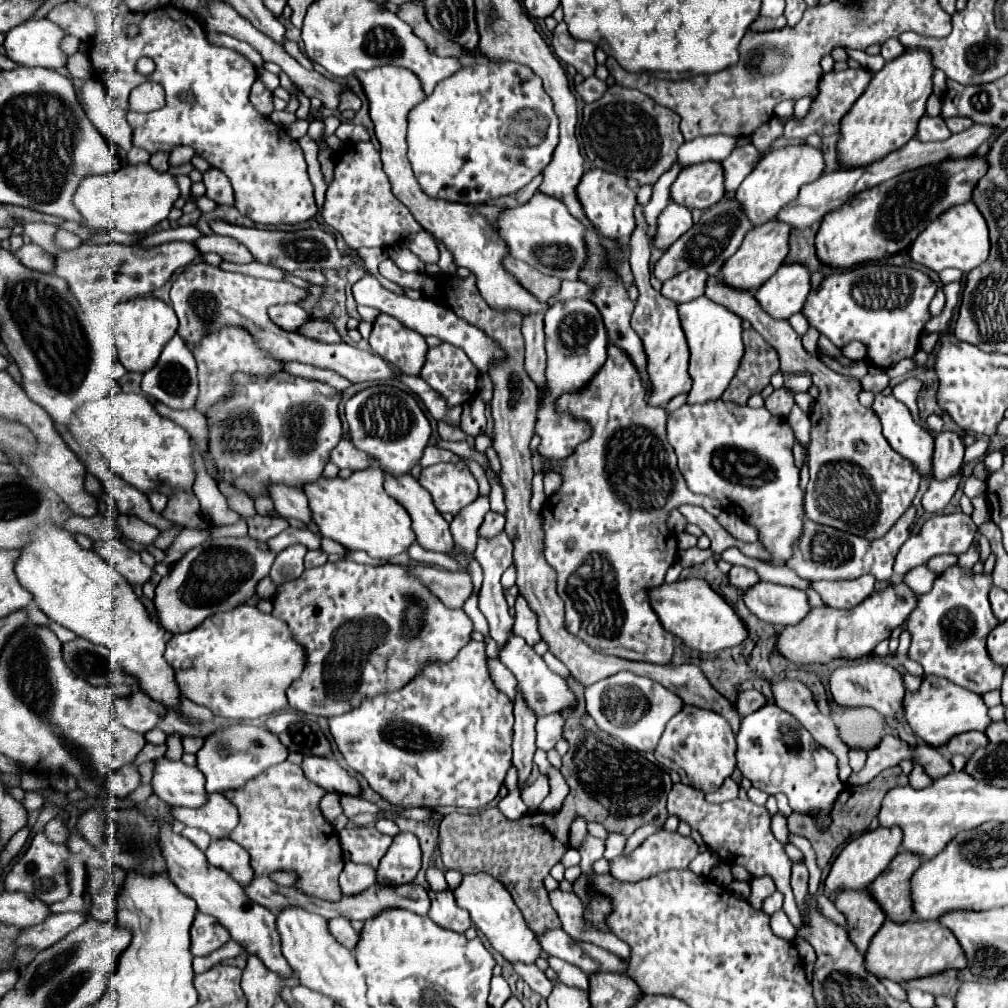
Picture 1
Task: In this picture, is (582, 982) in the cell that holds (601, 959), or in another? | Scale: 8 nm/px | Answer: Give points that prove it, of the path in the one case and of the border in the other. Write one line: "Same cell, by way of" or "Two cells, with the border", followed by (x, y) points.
Two cells, with the border (550, 957), (566, 960), (569, 964), (574, 964), (588, 975)

